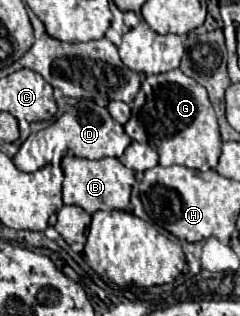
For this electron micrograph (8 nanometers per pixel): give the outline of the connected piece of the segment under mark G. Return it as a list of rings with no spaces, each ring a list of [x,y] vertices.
[[[172,69],[166,71],[162,75],[148,75],[142,83],[140,95],[144,95],[144,101],[134,101],[130,105],[132,115],[128,119],[128,123],[124,125],[126,133],[132,139],[140,139],[140,131],[146,133],[146,141],[148,145],[154,145],[154,149],[160,155],[160,165],[162,167],[170,167],[170,165],[184,165],[190,169],[200,169],[200,171],[208,171],[214,169],[220,157],[220,149],[222,149],[222,139],[220,139],[220,131],[218,131],[218,123],[216,123],[216,113],[212,109],[212,103],[208,99],[206,89],[196,83],[192,77],[186,77],[180,69]]]

